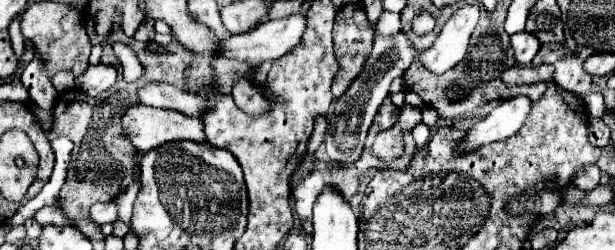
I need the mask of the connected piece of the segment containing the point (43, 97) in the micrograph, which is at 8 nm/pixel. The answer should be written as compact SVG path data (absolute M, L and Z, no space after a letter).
M37 53L33 57L33 61L27 65L27 73L21 75L21 81L31 95L31 101L35 101L41 109L51 111L55 107L59 91L53 87L49 75L41 69L41 59Z

